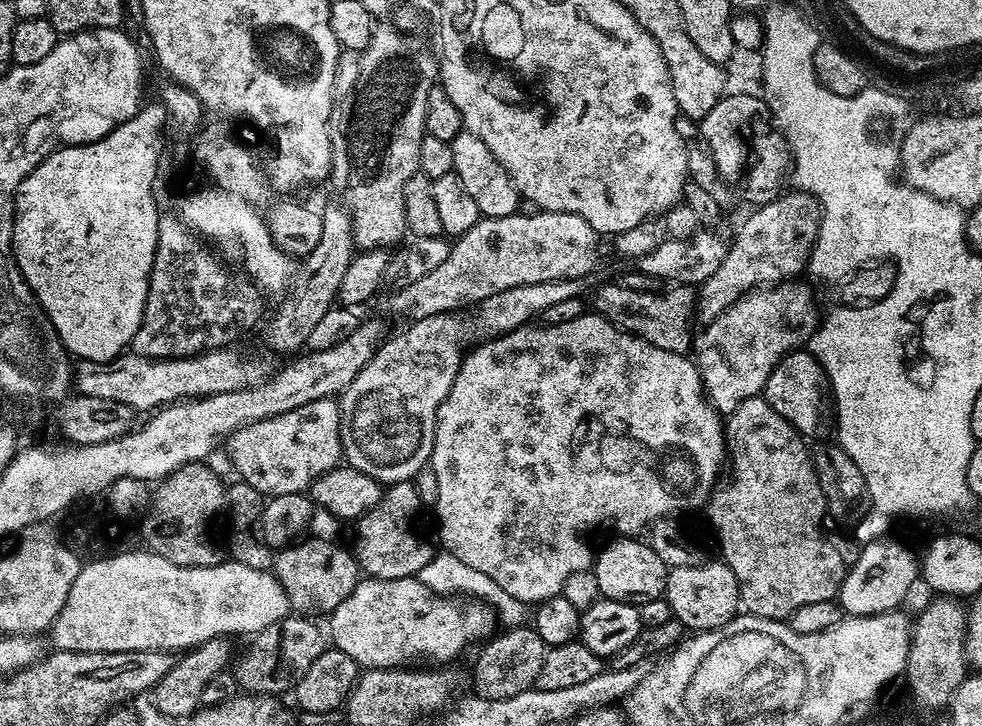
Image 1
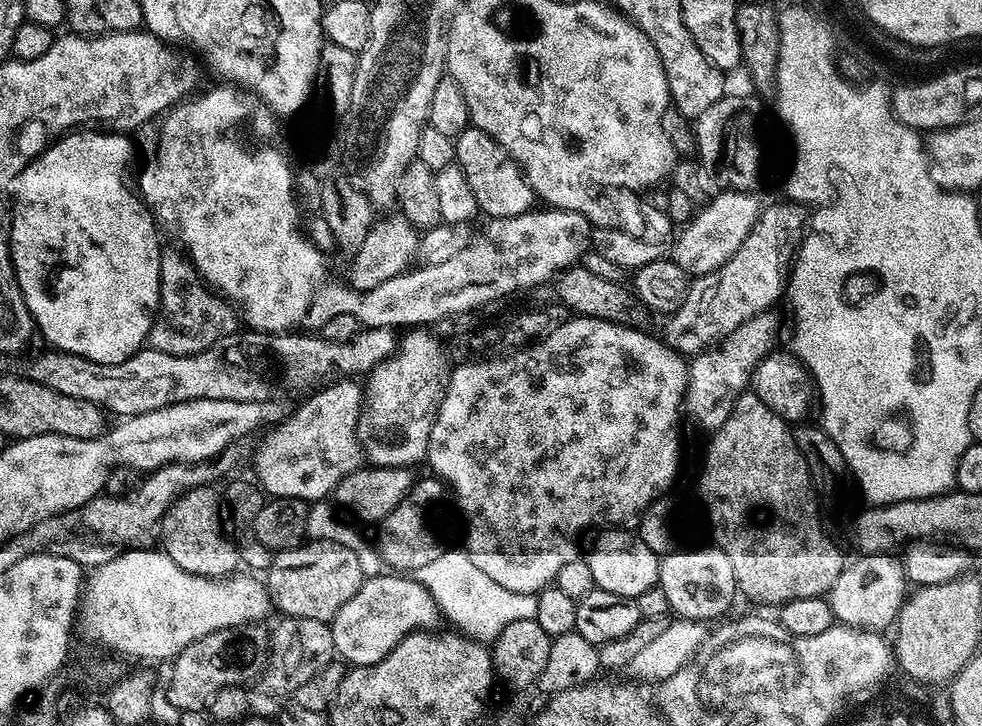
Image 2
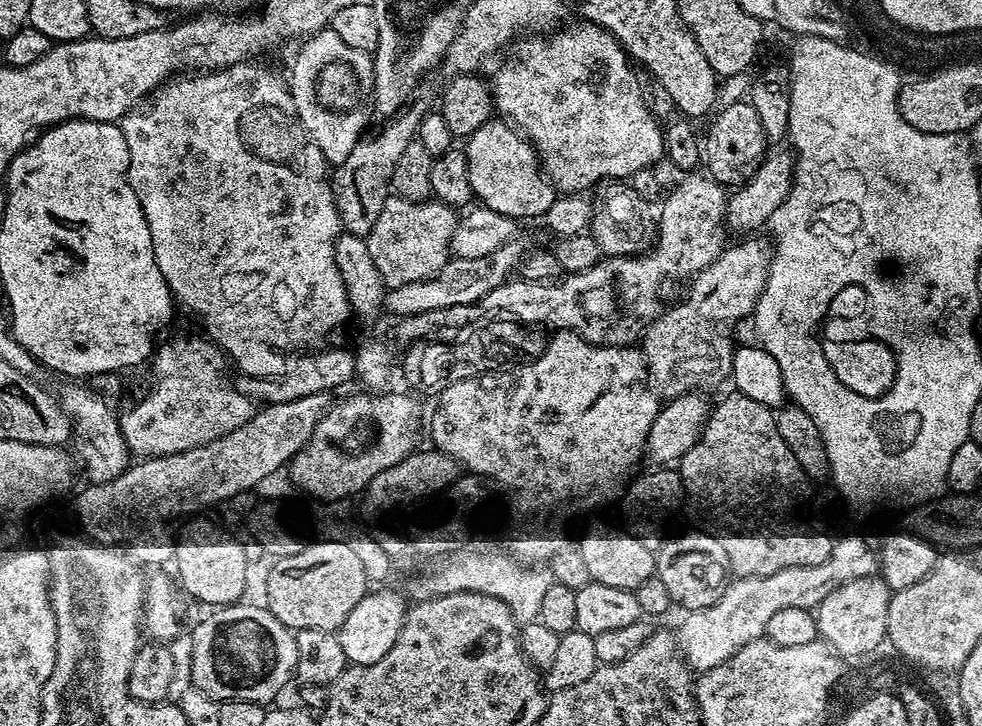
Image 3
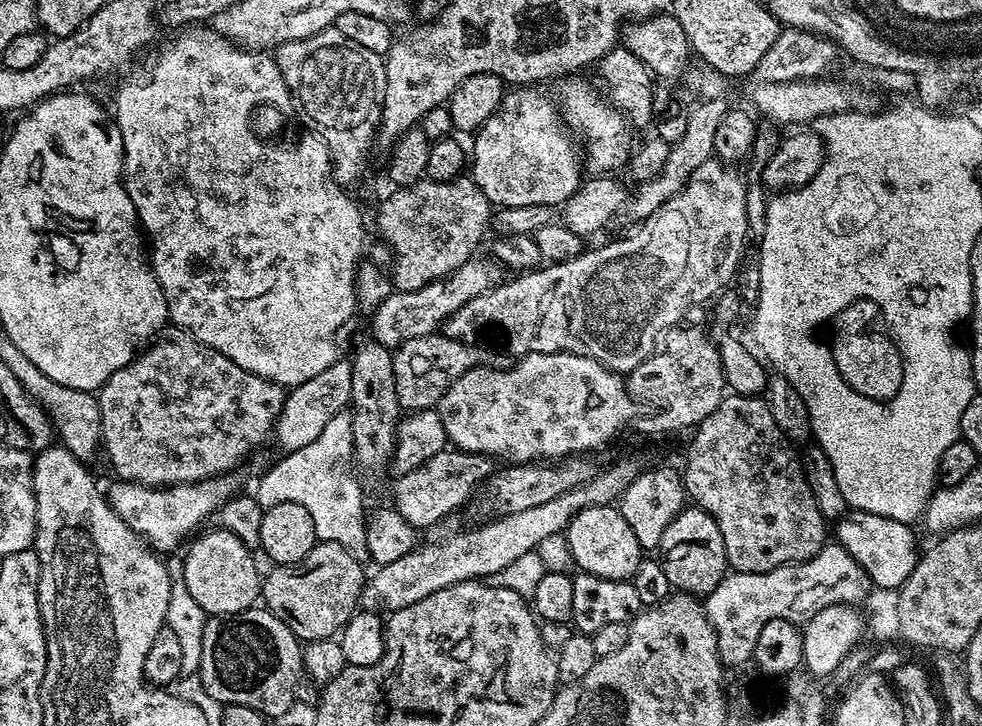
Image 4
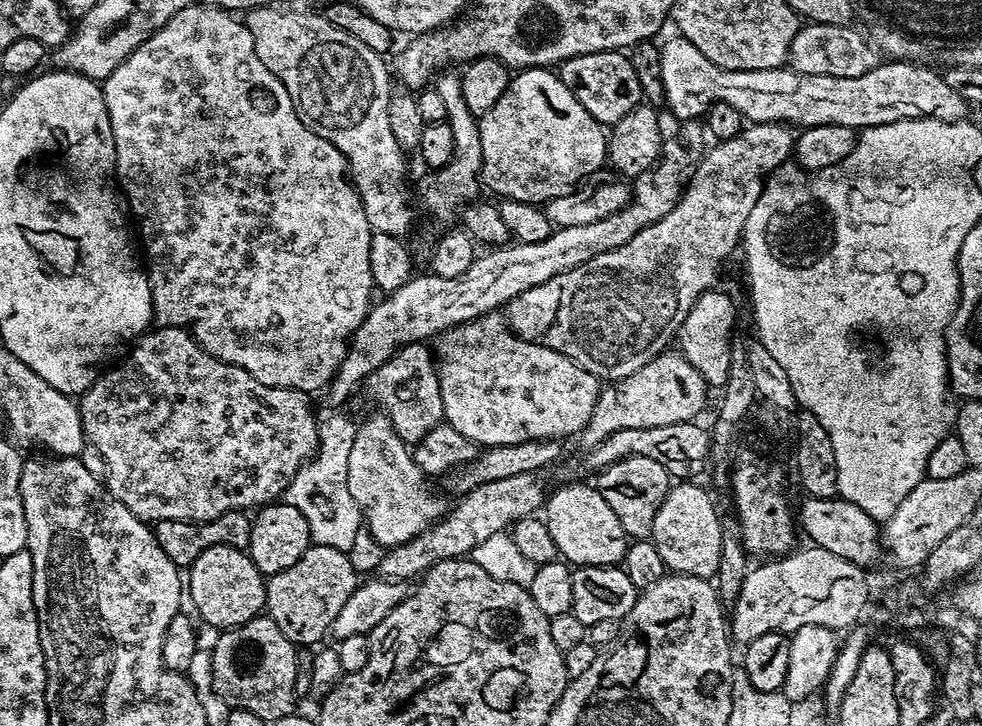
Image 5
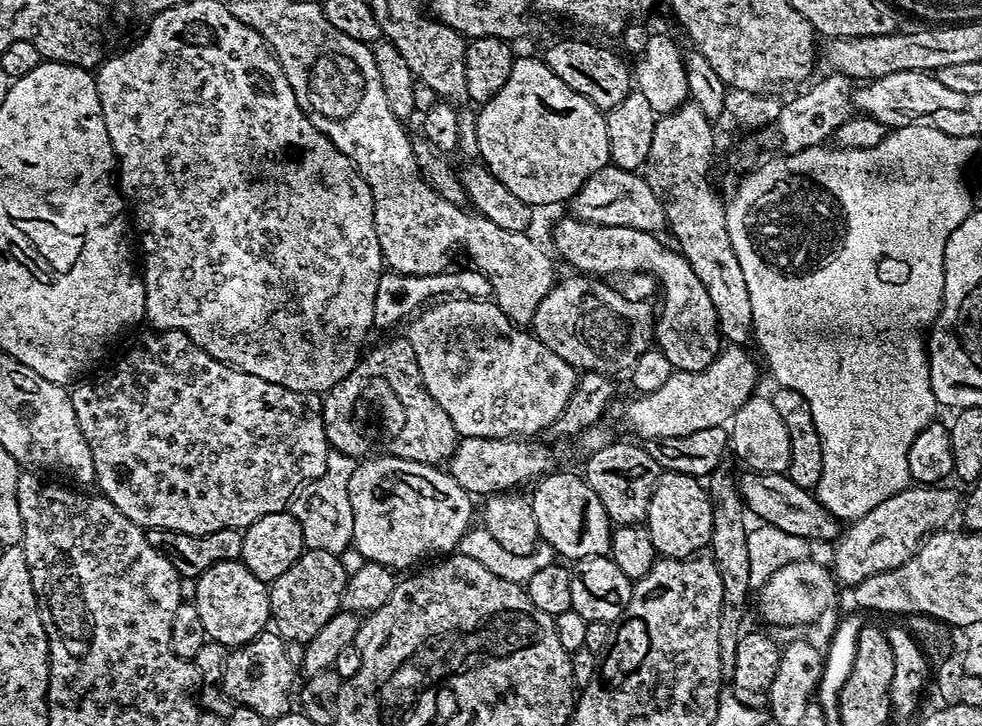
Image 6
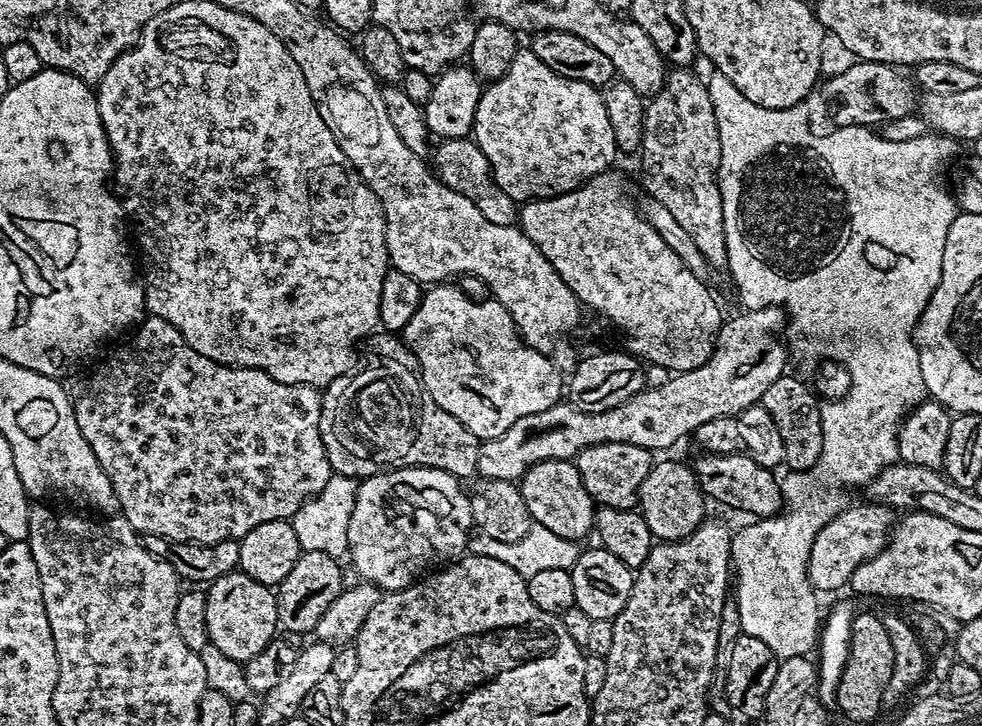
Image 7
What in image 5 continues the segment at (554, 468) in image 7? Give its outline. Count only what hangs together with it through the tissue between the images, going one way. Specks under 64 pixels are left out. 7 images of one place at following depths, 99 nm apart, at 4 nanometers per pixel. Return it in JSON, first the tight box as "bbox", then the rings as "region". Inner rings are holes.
{"bbox":[546,482,630,566],"region":[[[568,482],[546,500],[546,523],[550,538],[554,538],[557,553],[569,565],[583,566],[616,566],[621,563],[630,543],[625,534],[618,514],[610,510],[606,498],[602,498],[600,489],[591,483]]]}

